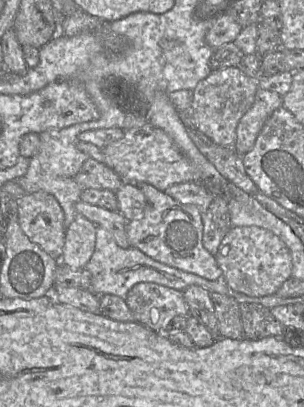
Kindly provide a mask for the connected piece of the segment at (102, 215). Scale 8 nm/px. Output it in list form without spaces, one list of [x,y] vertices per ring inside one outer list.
[[[78,201],[75,206],[77,214],[82,215],[97,227],[103,227],[114,238],[121,248],[130,248],[126,234],[127,220],[118,211],[109,211],[104,208],[94,206],[82,201]]]

